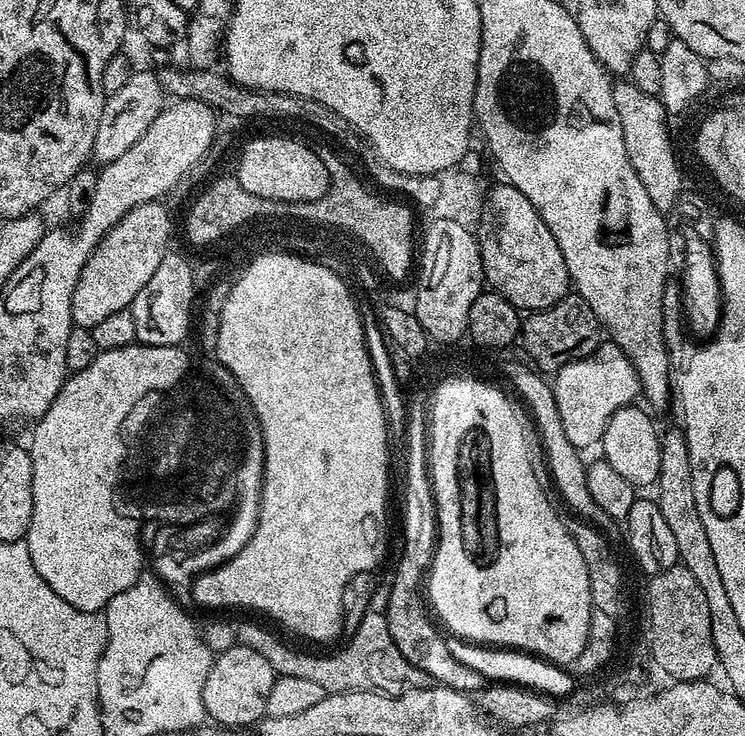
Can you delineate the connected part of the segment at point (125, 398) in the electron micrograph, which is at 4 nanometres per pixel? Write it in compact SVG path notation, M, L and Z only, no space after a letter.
M137 342L122 346L122 350L97 352L86 370L69 375L46 414L35 421L33 428L36 429L30 443L34 466L34 514L26 537L28 559L34 570L42 574L46 586L50 586L62 602L70 602L70 606L78 610L103 613L110 598L122 594L122 590L130 590L145 571L145 549L140 535L150 516L140 508L133 509L136 504L130 504L130 501L135 501L136 496L128 496L131 481L124 480L124 476L128 476L130 452L140 444L142 428L154 424L154 406L172 406L172 394L176 394L178 402L184 402L180 398L182 390L198 392L200 398L194 400L200 400L200 406L204 406L208 388L200 388L204 380L188 372L190 361L179 355L174 344L150 346Z

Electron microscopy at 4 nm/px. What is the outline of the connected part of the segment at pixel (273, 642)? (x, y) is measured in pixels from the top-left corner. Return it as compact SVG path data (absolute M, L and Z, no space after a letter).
M365 611L352 641L345 648L337 650L333 656L307 656L288 644L283 644L272 632L267 632L260 624L235 625L236 638L239 643L250 650L258 650L266 662L276 671L277 676L290 678L307 678L318 682L325 693L333 692L386 692L399 694L409 688L430 688L434 681L422 670L415 668L406 658L402 658L402 650L394 646L394 638L390 638L390 626L385 613Z

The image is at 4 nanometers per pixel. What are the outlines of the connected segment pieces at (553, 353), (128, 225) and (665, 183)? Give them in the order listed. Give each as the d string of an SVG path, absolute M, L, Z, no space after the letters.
M569 294L554 302L554 306L528 312L523 317L519 339L524 340L524 352L529 356L527 359L541 373L555 374L571 360L581 360L584 356L593 355L596 347L602 343L602 329L594 310L590 310L590 302Z
M160 202L134 206L134 210L130 210L130 214L126 214L126 218L122 218L118 226L110 229L102 242L98 242L74 290L72 322L75 327L92 329L109 314L131 309L138 290L150 282L154 270L158 270L158 262L162 262L169 251L172 220L168 215L169 209Z
M631 82L613 83L614 110L618 110L618 122L622 122L622 142L625 142L626 154L634 172L642 181L646 194L656 209L668 214L682 196L680 187L684 176L680 173L680 164L676 161L676 152L672 149L670 128L668 126L669 109L665 108L659 96L646 94L638 90Z

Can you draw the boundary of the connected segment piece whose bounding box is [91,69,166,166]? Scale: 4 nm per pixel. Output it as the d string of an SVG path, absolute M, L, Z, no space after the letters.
M151 69L148 70L133 71L130 78L126 80L125 86L105 99L92 147L91 157L95 163L103 166L114 161L119 155L126 154L126 151L138 142L142 134L149 129L150 123L154 122L154 118L165 107L166 95L158 84L156 73Z

